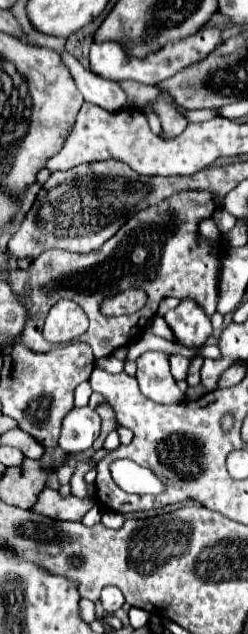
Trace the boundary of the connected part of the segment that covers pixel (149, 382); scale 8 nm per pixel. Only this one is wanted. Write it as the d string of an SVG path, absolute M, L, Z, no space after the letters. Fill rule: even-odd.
M144 352L138 360L138 384L146 398L158 404L182 402L184 394L180 392L172 372L170 372L170 354L168 352Z

